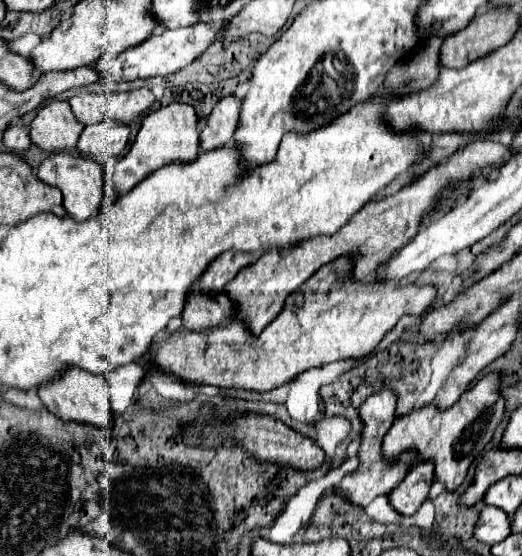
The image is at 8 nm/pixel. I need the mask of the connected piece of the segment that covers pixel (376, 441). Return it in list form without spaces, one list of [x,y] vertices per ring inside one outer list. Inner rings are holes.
[[[383,388],[381,392],[369,396],[365,400],[365,404],[361,406],[361,418],[365,422],[365,430],[361,434],[361,448],[359,448],[359,468],[351,474],[347,474],[341,484],[337,486],[339,492],[343,492],[353,504],[357,506],[367,506],[373,498],[381,496],[381,494],[389,494],[393,488],[399,486],[399,482],[407,476],[407,472],[415,466],[415,464],[385,464],[385,460],[381,460],[381,444],[383,444],[383,436],[387,434],[387,430],[391,428],[393,420],[395,420],[395,410],[397,410],[397,394],[389,388]]]

